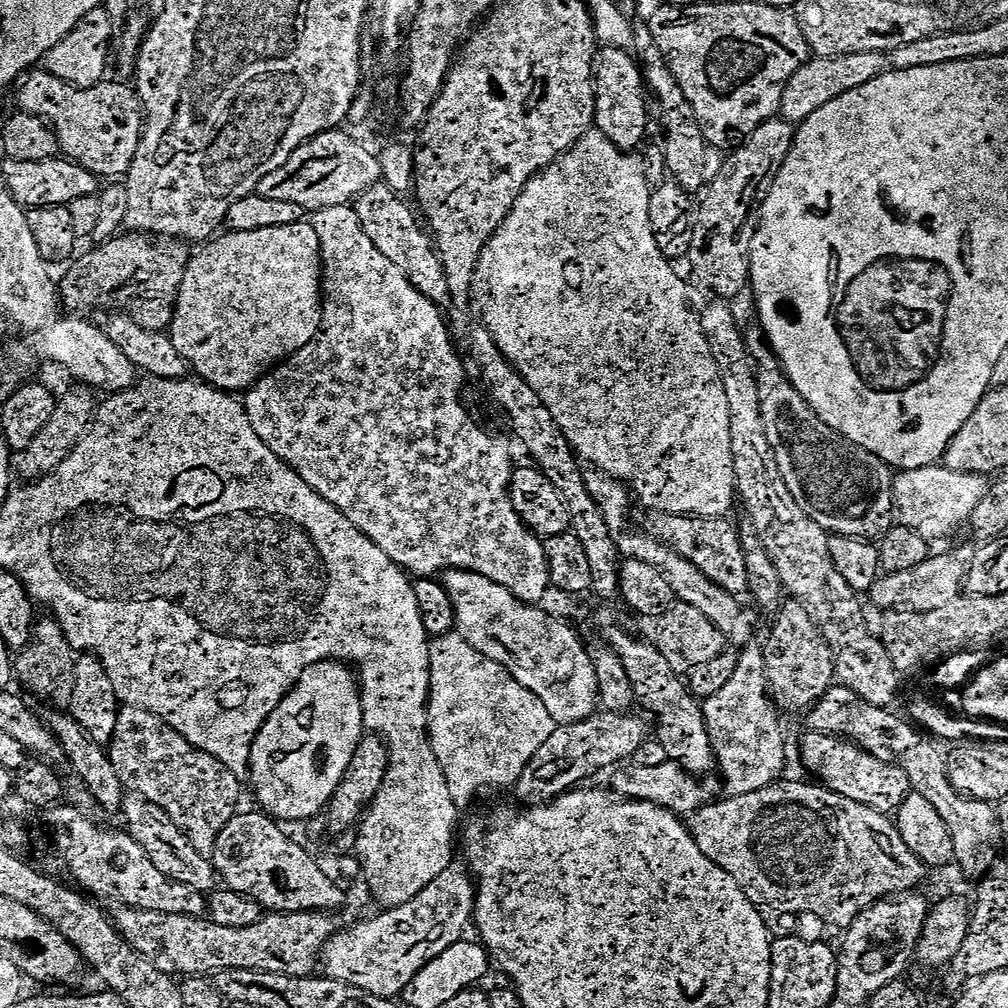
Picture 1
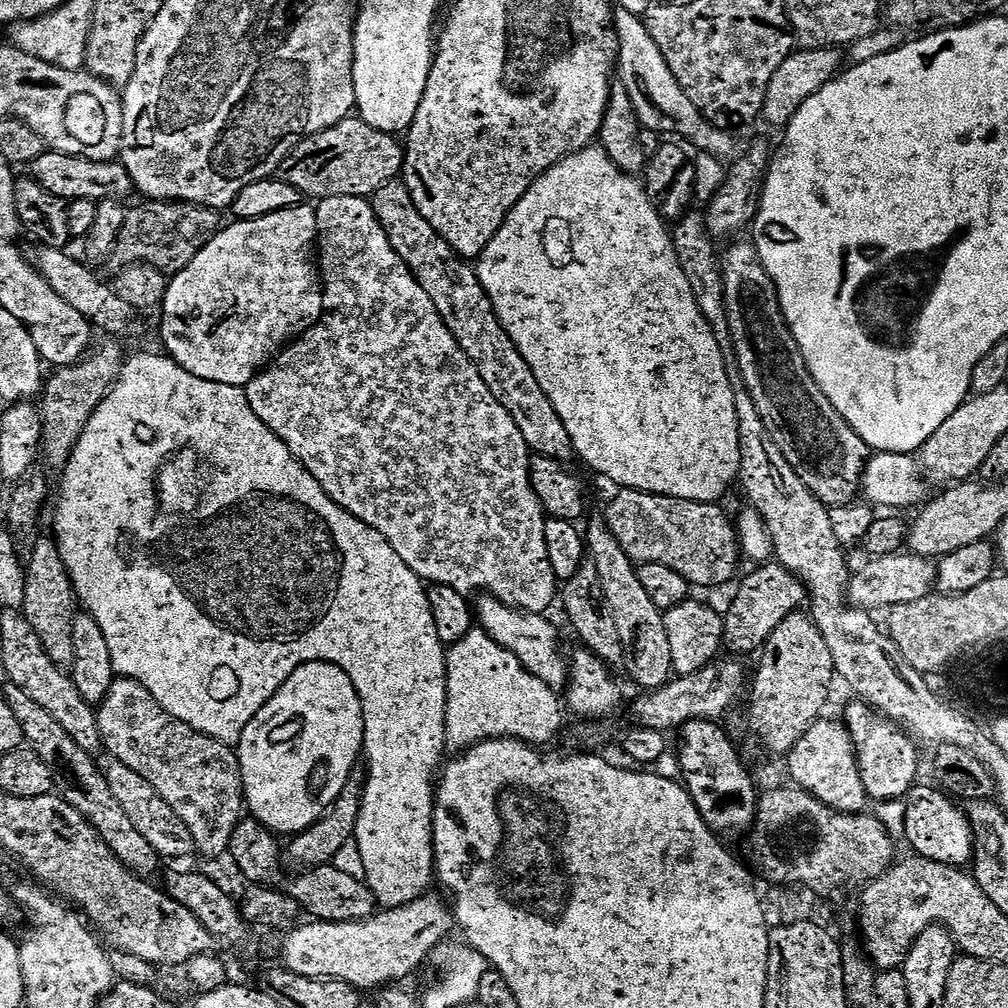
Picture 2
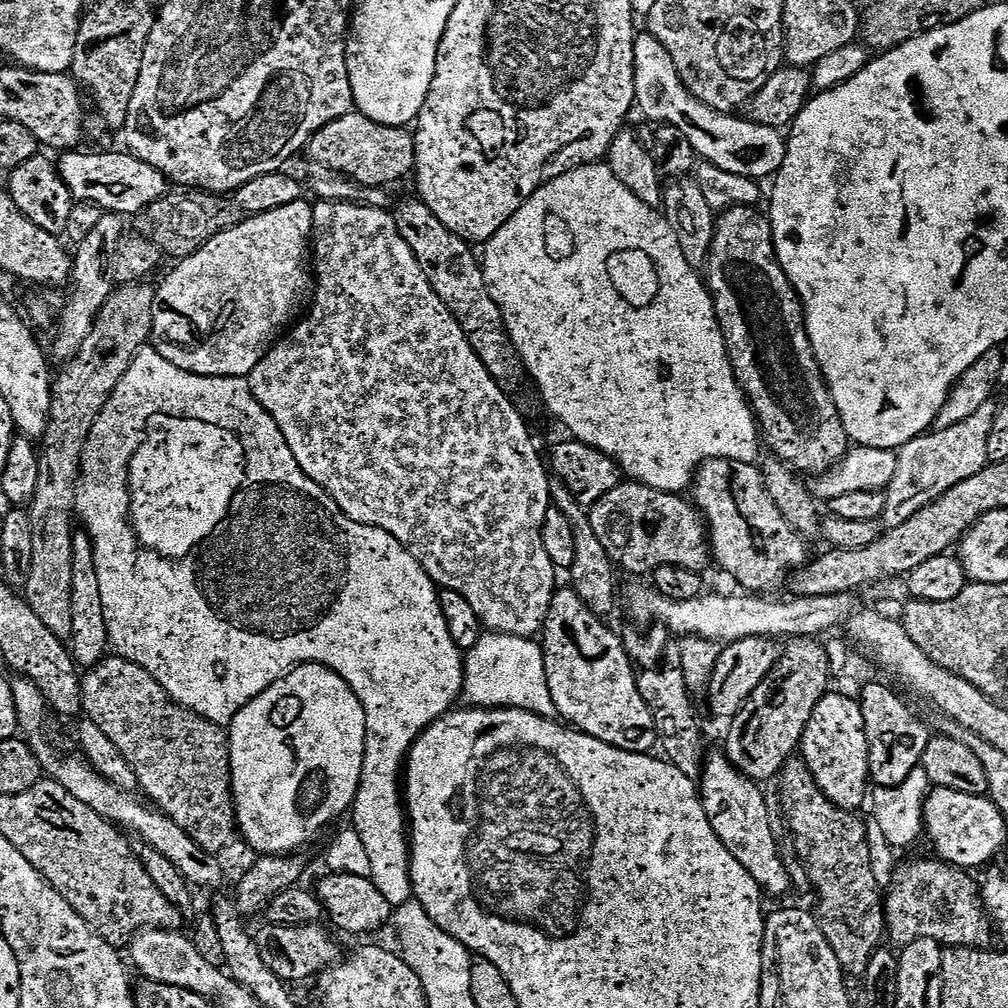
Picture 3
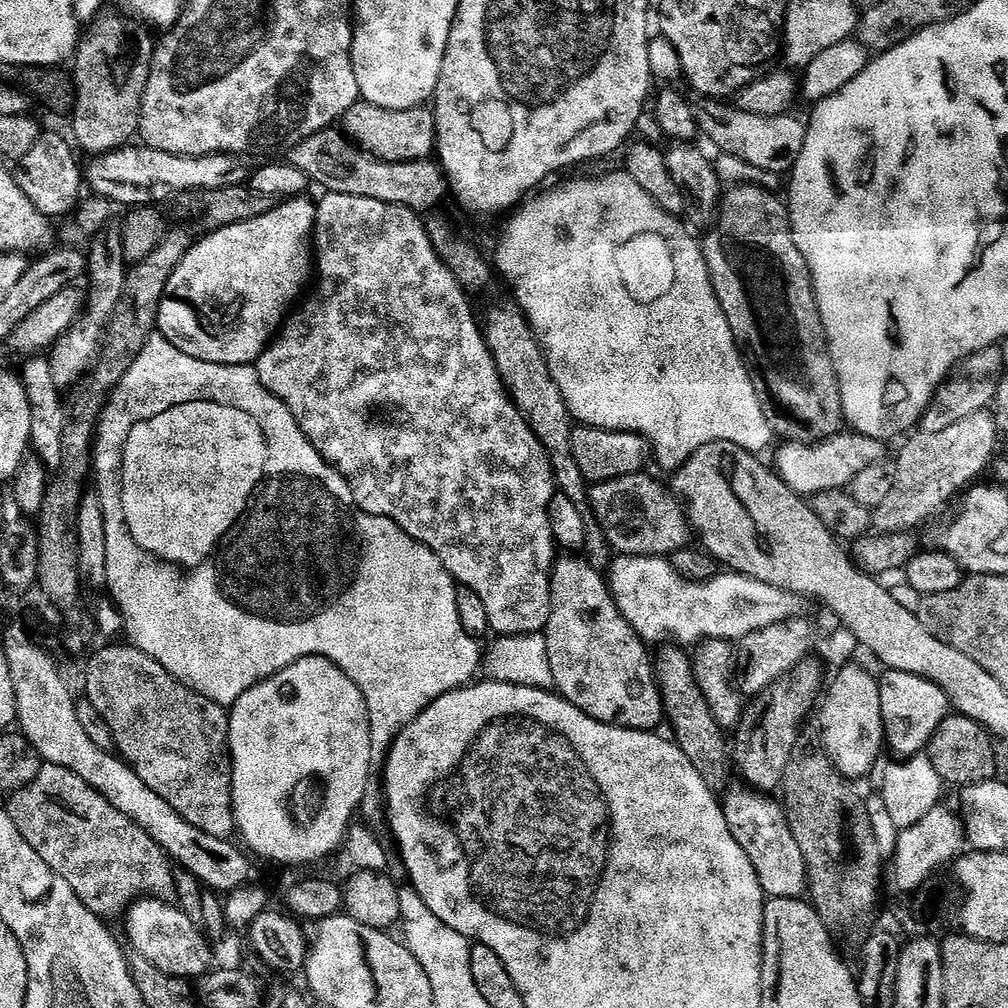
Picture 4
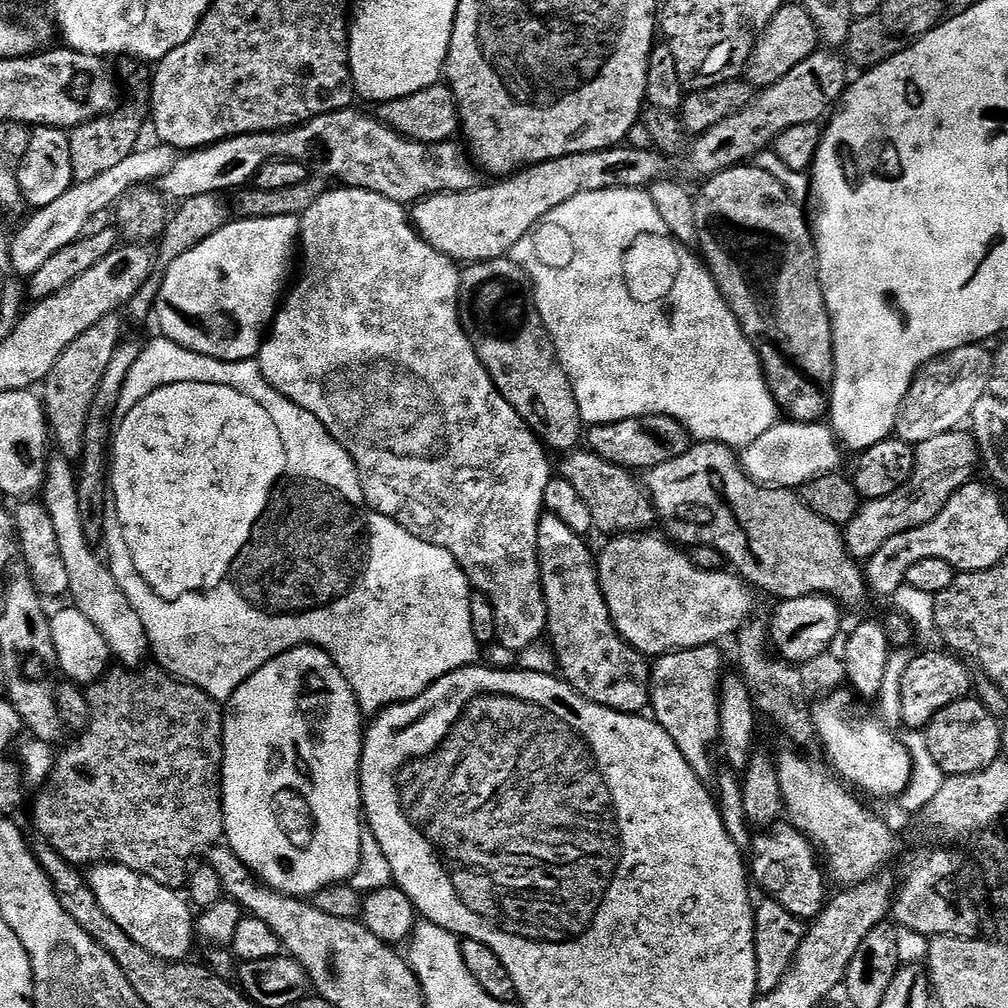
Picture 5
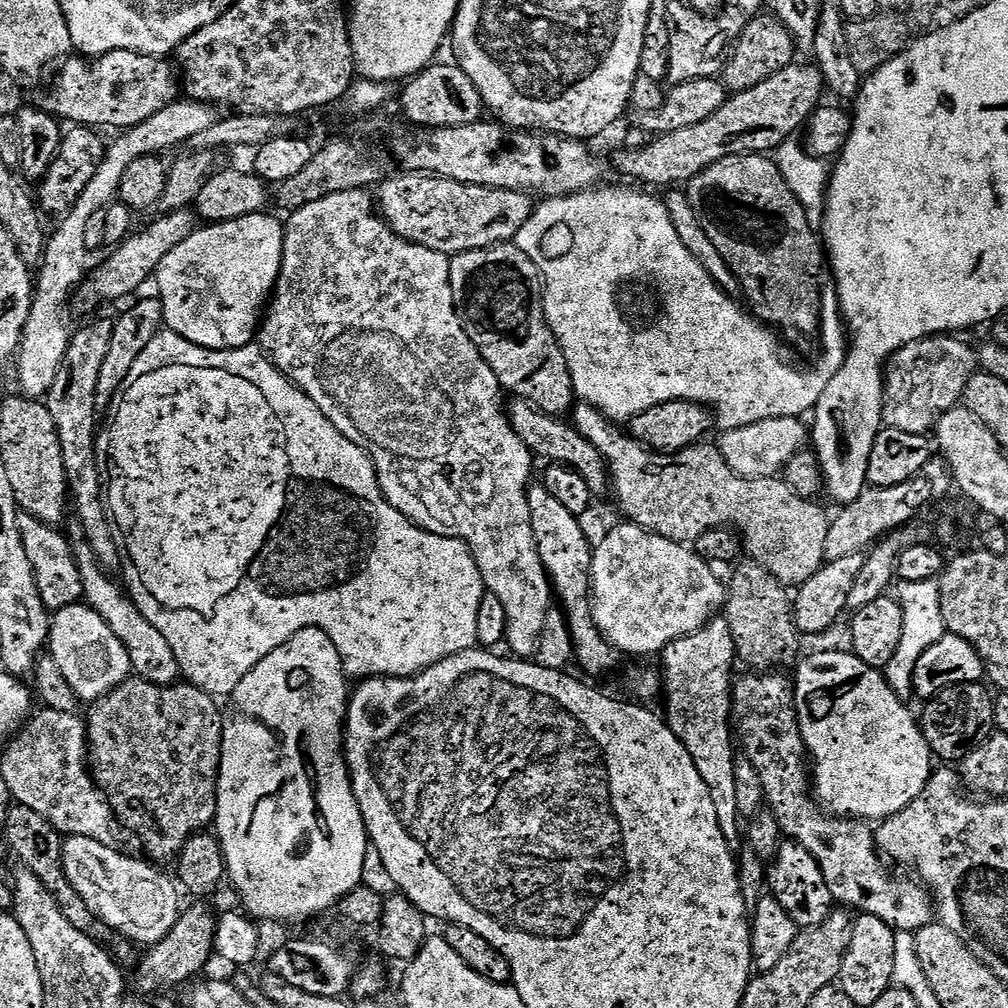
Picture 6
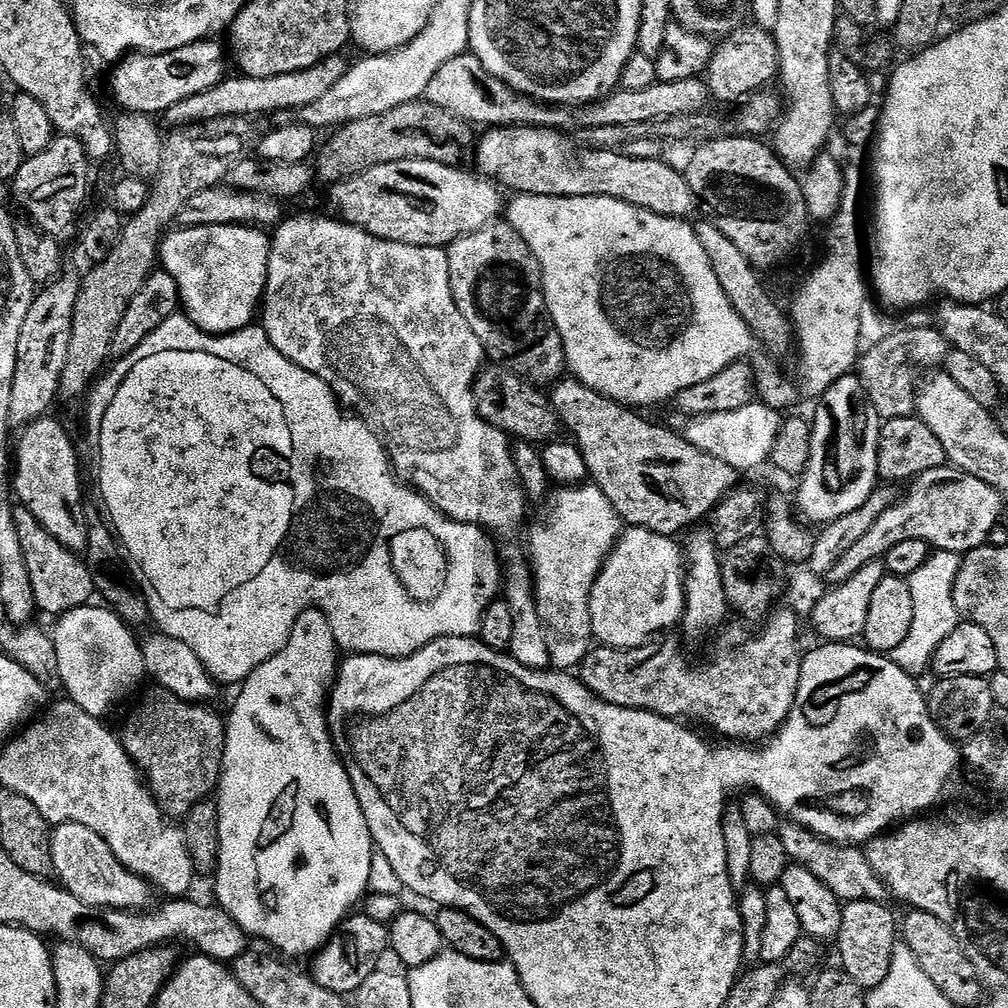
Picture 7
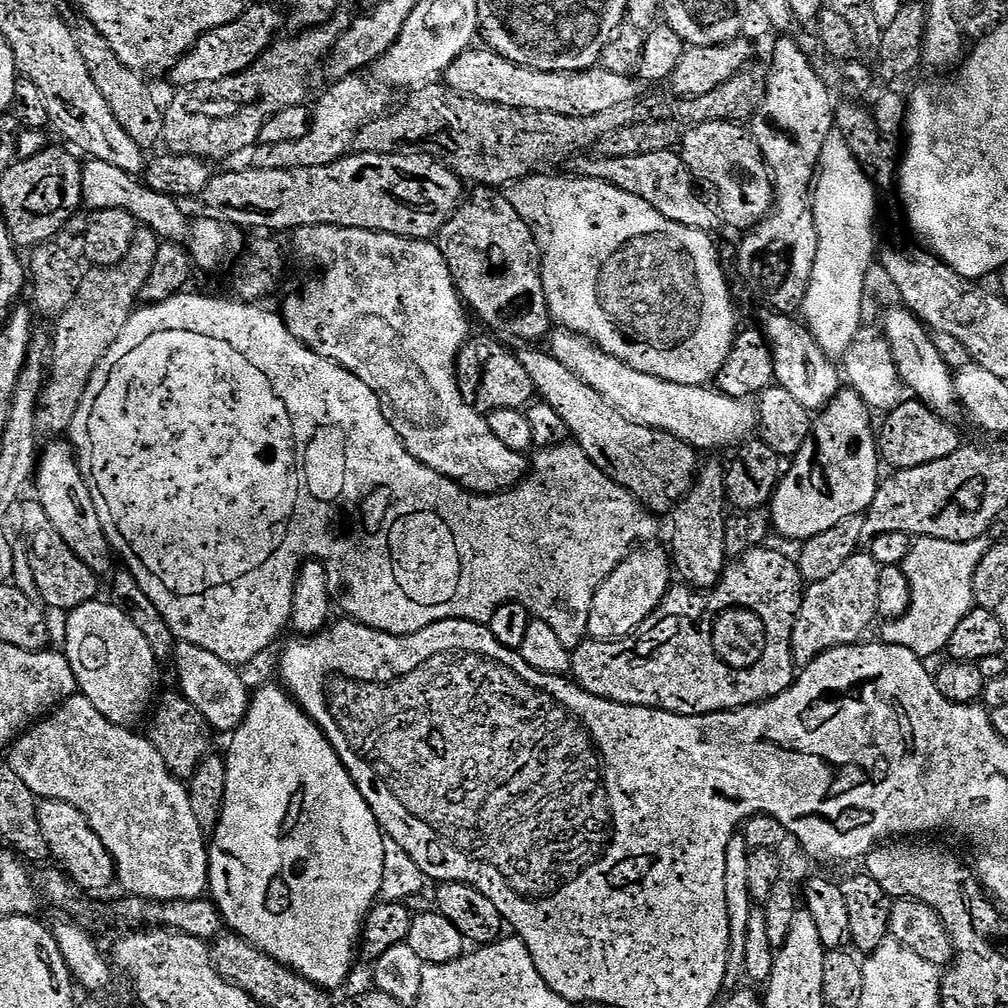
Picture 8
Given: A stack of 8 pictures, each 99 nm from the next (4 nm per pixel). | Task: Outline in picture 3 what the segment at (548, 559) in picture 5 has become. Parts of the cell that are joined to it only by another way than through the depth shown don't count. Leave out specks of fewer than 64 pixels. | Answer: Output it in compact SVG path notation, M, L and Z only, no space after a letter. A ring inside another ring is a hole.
M572 586L561 587L552 599L552 608L548 612L548 621L543 626L542 647L550 694L554 698L559 719L571 727L590 734L615 748L625 748L627 752L651 753L652 748L661 739L660 731L656 728L656 715L652 707L642 698L642 690L636 676L637 665L630 655L629 649L620 641L620 636L607 624L605 617L596 612Z

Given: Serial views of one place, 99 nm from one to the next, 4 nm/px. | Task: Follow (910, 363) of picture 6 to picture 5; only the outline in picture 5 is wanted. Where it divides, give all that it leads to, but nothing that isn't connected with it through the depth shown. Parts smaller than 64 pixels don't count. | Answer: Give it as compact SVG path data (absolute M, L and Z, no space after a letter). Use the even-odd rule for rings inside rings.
M984 344L962 346L924 365L900 407L895 439L915 446L930 442L930 438L938 438L938 434L957 431L963 425L960 423L963 420L965 423L971 417L978 398L988 392L993 353L986 349Z

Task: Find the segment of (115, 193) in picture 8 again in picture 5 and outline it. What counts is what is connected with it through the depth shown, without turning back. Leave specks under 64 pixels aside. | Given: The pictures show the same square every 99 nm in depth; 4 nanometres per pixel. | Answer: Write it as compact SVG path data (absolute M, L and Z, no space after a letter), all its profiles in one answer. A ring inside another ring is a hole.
M295 216L282 218L233 219L222 230L210 234L198 246L186 250L163 269L160 292L156 296L154 320L160 323L163 339L173 340L191 352L222 362L256 360L266 333L276 318L289 283L292 255L297 255L300 221Z

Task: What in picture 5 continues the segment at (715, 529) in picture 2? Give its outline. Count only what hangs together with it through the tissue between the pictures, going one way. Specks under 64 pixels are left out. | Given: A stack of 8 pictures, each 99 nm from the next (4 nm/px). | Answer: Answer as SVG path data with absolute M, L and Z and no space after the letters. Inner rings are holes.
M573 450L563 457L564 465L559 465L558 472L563 479L578 490L578 494L590 506L592 527L598 533L605 532L605 537L615 538L629 534L644 534L652 523L657 523L656 508L647 491L635 480L627 468L620 468L602 459L598 454L587 450Z

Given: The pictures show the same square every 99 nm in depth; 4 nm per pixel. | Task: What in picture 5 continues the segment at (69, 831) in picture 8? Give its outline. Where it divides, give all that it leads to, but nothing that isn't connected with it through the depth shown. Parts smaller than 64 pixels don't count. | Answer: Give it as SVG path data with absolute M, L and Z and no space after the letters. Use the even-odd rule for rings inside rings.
M111 862L95 865L89 872L92 873L87 873L86 883L98 898L102 910L106 910L108 917L111 918L131 940L138 942L138 946L142 946L147 952L163 960L180 962L187 957L184 955L188 952L188 943L194 940L194 912L190 907L189 901L185 899L177 889L162 886L158 882L154 882L154 878L146 878L126 866Z

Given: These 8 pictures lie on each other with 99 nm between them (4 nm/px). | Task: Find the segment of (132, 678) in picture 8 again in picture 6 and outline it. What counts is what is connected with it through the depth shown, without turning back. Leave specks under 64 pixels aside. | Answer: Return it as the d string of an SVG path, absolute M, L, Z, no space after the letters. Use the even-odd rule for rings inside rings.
M83 602L55 609L50 620L50 655L73 687L74 694L84 702L102 698L133 675L132 658L118 634Z

